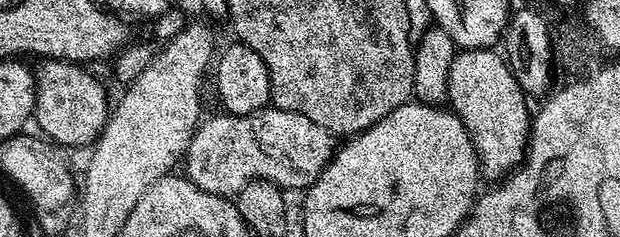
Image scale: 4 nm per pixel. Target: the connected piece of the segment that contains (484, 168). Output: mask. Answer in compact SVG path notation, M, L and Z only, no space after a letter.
M492 48L459 49L450 64L447 92L451 111L464 123L476 148L483 179L499 182L515 172L528 151L530 100L518 86L507 59Z

